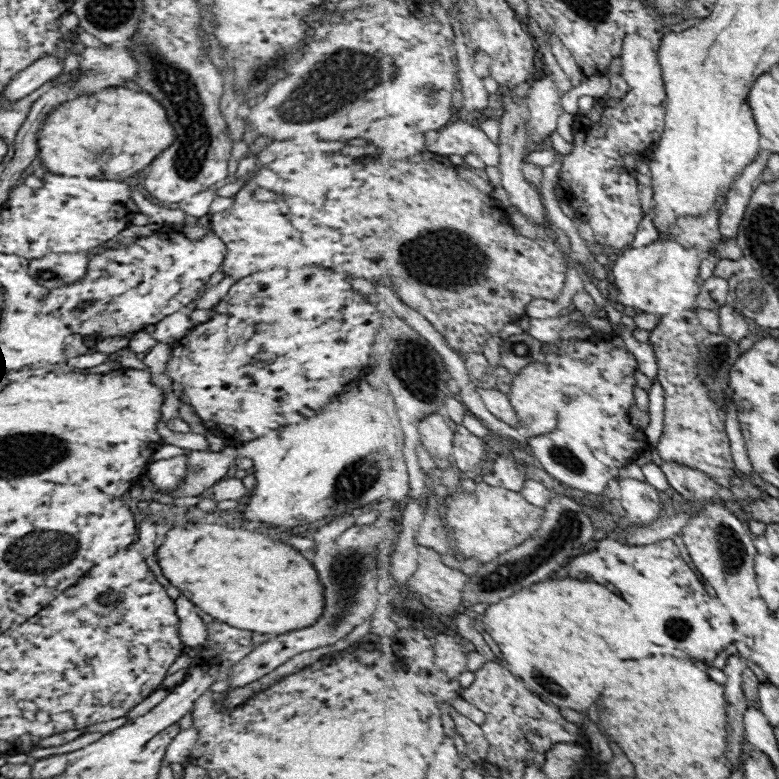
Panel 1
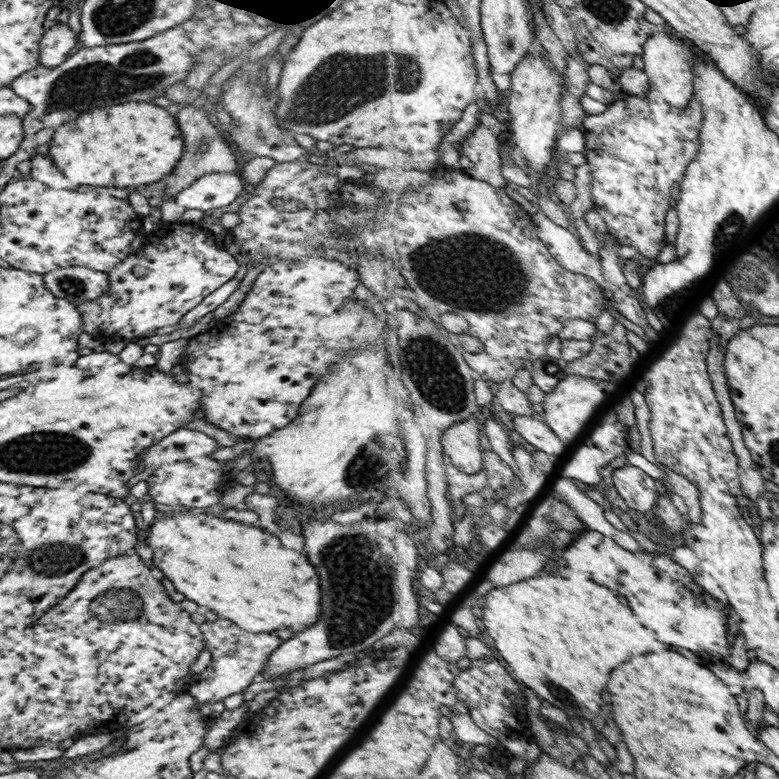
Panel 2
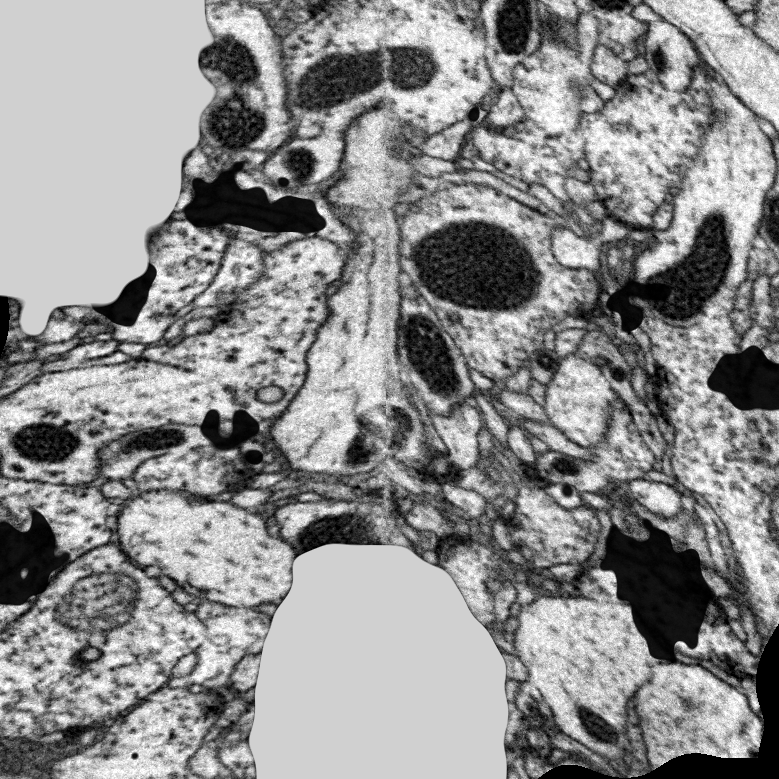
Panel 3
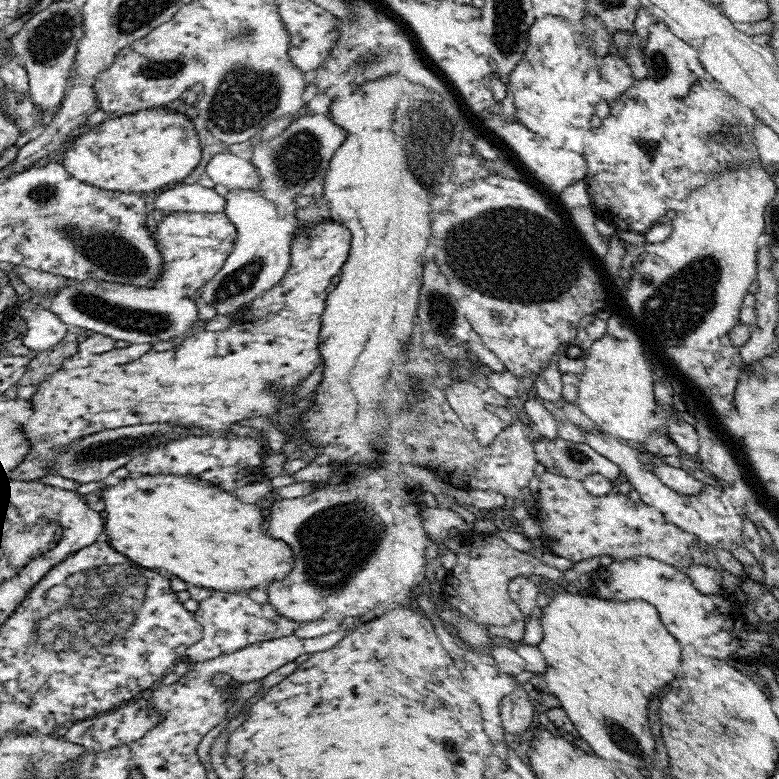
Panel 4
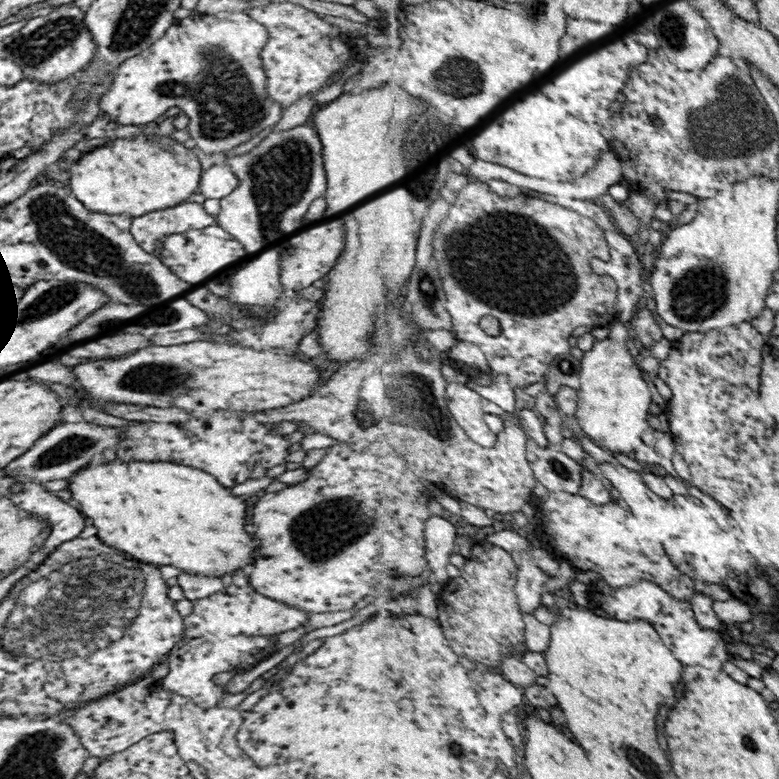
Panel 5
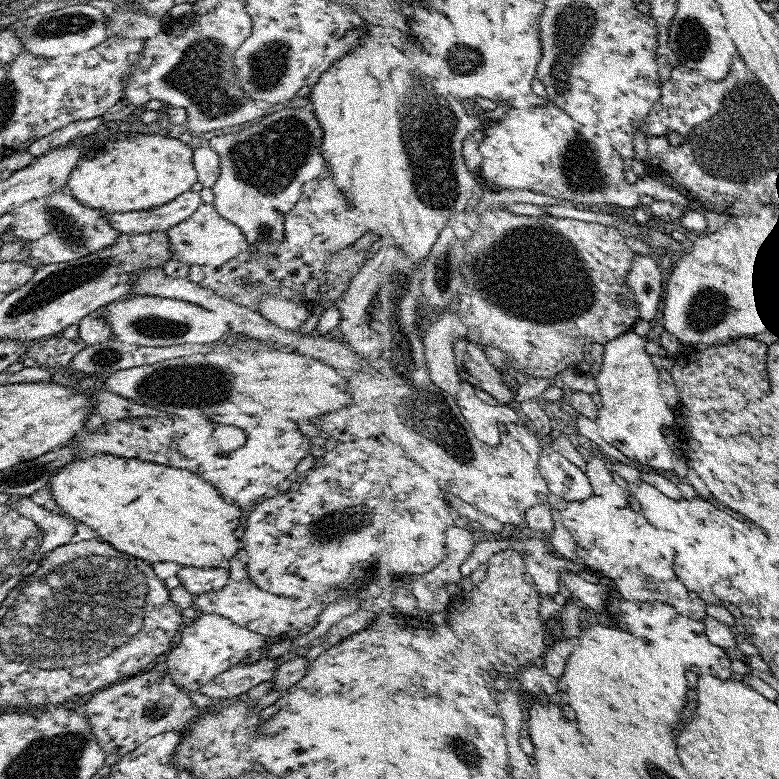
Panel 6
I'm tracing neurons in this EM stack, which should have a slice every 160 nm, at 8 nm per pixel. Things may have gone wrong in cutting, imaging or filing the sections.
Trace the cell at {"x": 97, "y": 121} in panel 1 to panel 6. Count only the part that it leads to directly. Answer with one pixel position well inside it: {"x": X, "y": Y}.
{"x": 131, "y": 174}

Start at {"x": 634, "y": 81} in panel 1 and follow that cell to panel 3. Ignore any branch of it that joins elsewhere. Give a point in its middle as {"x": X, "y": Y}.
{"x": 673, "y": 57}

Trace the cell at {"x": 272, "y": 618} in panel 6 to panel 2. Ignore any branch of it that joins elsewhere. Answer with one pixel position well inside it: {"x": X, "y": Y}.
{"x": 237, "y": 656}

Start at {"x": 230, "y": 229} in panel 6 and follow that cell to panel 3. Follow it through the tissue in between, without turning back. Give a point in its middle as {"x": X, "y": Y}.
{"x": 179, "y": 259}

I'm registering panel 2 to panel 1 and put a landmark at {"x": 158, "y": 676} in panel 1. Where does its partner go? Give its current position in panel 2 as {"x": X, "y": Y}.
{"x": 168, "y": 684}

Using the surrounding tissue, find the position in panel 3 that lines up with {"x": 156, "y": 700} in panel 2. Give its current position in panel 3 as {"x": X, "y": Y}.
{"x": 147, "y": 692}

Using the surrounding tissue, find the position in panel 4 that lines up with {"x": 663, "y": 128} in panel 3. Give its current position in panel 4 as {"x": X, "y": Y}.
{"x": 650, "y": 139}

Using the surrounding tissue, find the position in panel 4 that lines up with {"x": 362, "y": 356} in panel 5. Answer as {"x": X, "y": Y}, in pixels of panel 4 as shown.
{"x": 375, "y": 356}

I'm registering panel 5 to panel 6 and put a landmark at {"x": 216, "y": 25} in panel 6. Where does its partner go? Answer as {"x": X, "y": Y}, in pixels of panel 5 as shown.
{"x": 220, "y": 32}

